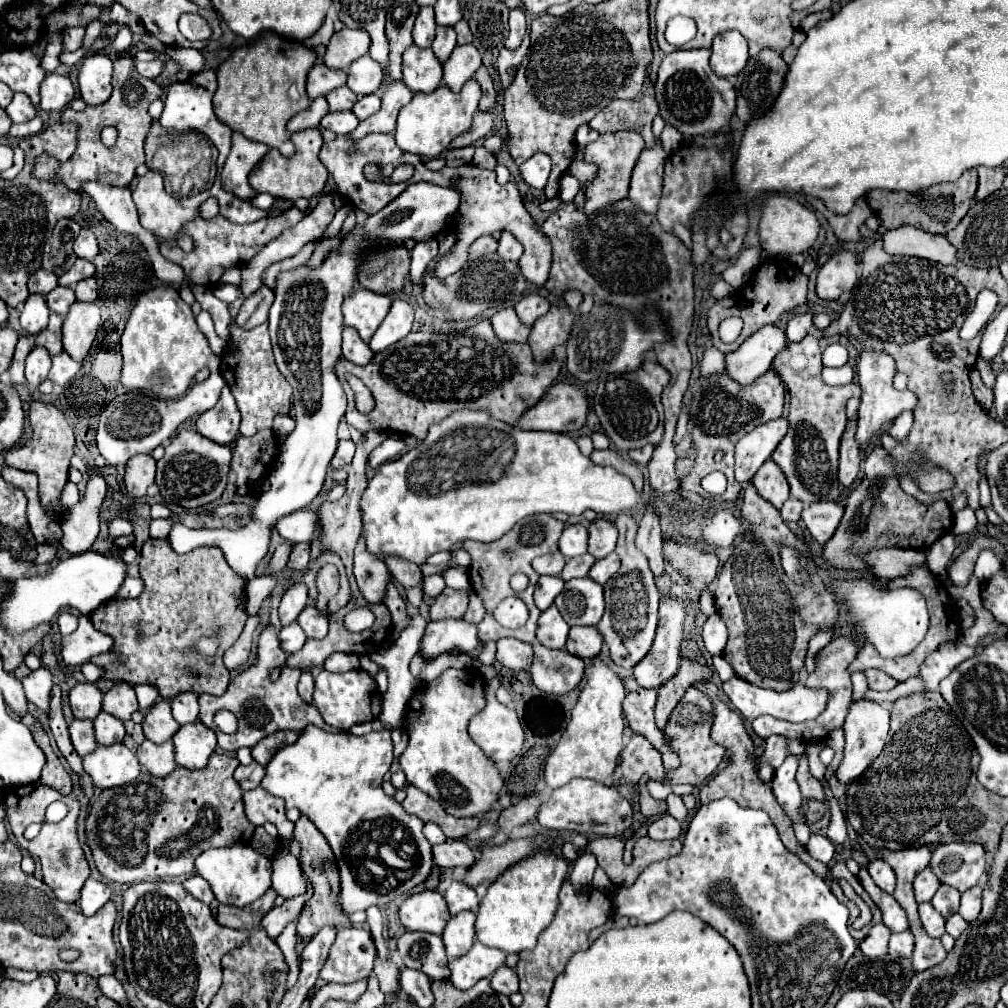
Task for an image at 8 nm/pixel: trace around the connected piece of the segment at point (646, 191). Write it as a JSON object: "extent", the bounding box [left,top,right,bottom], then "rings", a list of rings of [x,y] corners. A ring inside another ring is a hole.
{"extent":[629,143,667,213],"rings":[[[661,143],[651,149],[645,149],[633,169],[629,199],[633,205],[639,205],[645,213],[657,213],[663,187],[663,163],[667,153]]]}

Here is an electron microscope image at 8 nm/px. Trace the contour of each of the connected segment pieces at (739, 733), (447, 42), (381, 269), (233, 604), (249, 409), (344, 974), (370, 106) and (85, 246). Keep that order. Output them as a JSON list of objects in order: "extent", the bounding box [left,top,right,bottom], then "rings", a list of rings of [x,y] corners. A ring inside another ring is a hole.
[{"extent":[699,697,829,879],"rings":[[[713,697],[711,703],[713,703],[713,717],[715,717],[715,719],[713,719],[713,727],[711,727],[711,739],[713,739],[715,743],[723,745],[723,747],[729,751],[729,759],[731,759],[731,761],[727,763],[727,767],[725,767],[723,771],[719,771],[719,775],[715,775],[709,783],[705,783],[705,785],[701,787],[701,793],[699,793],[701,803],[711,803],[711,801],[721,799],[721,797],[731,797],[731,799],[735,799],[741,807],[763,809],[763,811],[773,819],[773,825],[777,827],[783,845],[785,845],[791,853],[797,853],[799,859],[803,859],[819,877],[829,879],[829,869],[827,869],[823,863],[815,861],[815,859],[807,853],[807,849],[797,843],[797,839],[795,839],[795,835],[793,835],[791,821],[789,821],[789,817],[783,813],[781,805],[777,803],[777,799],[775,799],[771,787],[769,787],[769,785],[763,785],[763,783],[759,781],[759,777],[757,777],[757,761],[755,761],[757,757],[753,755],[753,743],[751,743],[751,737],[747,735],[747,731],[745,731],[745,727],[743,727],[741,717],[739,717],[733,709],[729,709],[727,703],[723,703],[723,701],[717,699],[717,697]]]},{"extent":[431,27,457,63],"rings":[[[437,27],[437,35],[435,35],[435,39],[433,39],[433,45],[431,45],[431,49],[433,49],[433,53],[435,53],[435,57],[441,61],[441,63],[445,63],[447,59],[449,59],[449,55],[453,53],[453,49],[455,49],[455,45],[457,45],[457,41],[455,41],[455,31],[449,27]]]},{"extent":[357,247,411,293],"rings":[[[389,247],[389,251],[373,251],[369,259],[357,269],[357,279],[363,287],[375,293],[401,289],[409,273],[411,251],[405,247]]]},{"extent":[91,539,247,699],"rings":[[[147,539],[141,549],[141,579],[145,583],[143,593],[135,599],[109,599],[105,601],[97,611],[91,613],[93,625],[113,635],[115,645],[113,651],[97,655],[91,659],[91,663],[105,669],[105,679],[125,679],[131,685],[149,683],[157,685],[161,697],[171,699],[179,693],[191,691],[191,693],[211,693],[211,695],[223,695],[223,689],[227,689],[229,683],[229,669],[223,665],[223,653],[237,641],[241,635],[247,613],[241,605],[241,597],[245,595],[245,581],[231,571],[231,567],[225,563],[225,557],[221,555],[221,549],[217,547],[197,547],[189,553],[175,553],[169,539]],[[217,635],[219,637],[219,649],[213,657],[213,663],[209,663],[199,651],[195,651],[195,643],[201,637]]]},{"extent":[221,325,293,437],"rings":[[[233,325],[231,339],[233,339],[233,345],[231,345],[233,351],[225,353],[223,363],[221,363],[221,373],[225,375],[225,381],[227,381],[233,397],[237,399],[237,407],[243,417],[239,433],[245,437],[251,437],[261,429],[271,429],[273,417],[277,413],[289,411],[289,399],[291,399],[293,389],[289,387],[289,381],[277,369],[267,325],[259,325],[253,331],[245,331],[245,329]]]},{"extent":[321,927,377,983],"rings":[[[343,927],[337,931],[337,939],[331,945],[329,959],[321,969],[325,983],[353,983],[373,973],[373,961],[377,949],[369,931],[359,927]]]},{"extent":[353,95,381,119],"rings":[[[365,95],[365,97],[361,97],[357,103],[355,103],[355,107],[353,107],[353,113],[357,115],[357,119],[367,119],[369,115],[373,115],[377,109],[381,107],[381,99],[377,97],[377,95]]]},{"extent":[73,229,99,261],"rings":[[[81,229],[79,237],[77,237],[75,243],[73,243],[73,251],[75,251],[77,257],[87,259],[87,261],[93,261],[93,257],[99,253],[95,235],[93,235],[89,229]]]}]

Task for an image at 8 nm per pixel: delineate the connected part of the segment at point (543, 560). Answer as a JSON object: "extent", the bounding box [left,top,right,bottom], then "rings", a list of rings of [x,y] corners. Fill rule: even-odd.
{"extent":[533,551,565,575],"rings":[[[559,551],[533,559],[533,569],[539,575],[559,575],[563,567],[565,567],[565,557]]]}

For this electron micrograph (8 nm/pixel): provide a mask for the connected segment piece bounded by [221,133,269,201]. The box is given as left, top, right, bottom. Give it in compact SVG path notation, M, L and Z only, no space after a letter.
M235 133L231 153L221 171L223 189L245 201L253 199L257 193L249 185L249 173L267 151L269 147L265 147L263 143L253 143L245 139L241 133Z

